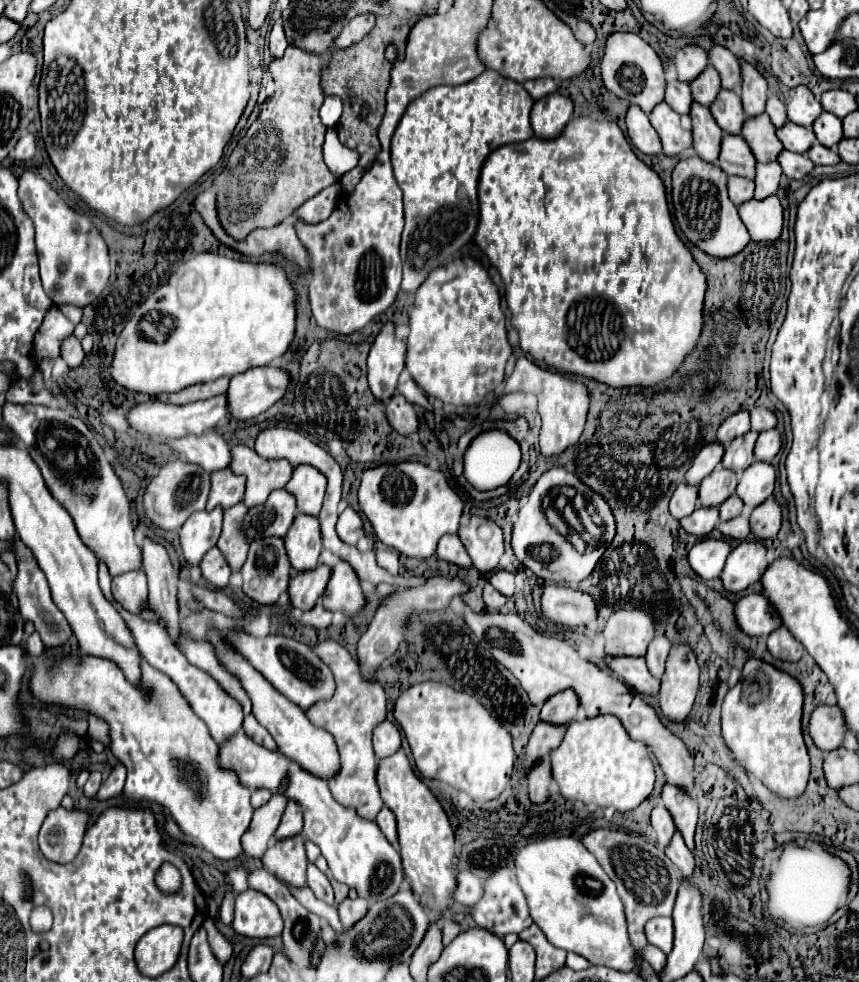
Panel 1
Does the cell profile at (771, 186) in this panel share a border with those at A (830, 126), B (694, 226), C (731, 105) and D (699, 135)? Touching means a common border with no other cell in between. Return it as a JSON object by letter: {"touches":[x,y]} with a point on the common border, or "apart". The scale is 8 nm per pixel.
{"A":"apart","B":"apart","C":"apart","D":"apart"}

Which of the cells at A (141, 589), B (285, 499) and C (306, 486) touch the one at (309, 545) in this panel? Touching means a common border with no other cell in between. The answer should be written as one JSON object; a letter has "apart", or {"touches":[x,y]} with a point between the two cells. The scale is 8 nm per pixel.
{"A":"apart","B":{"touches":[289,526]},"C":{"touches":[308,514]}}

